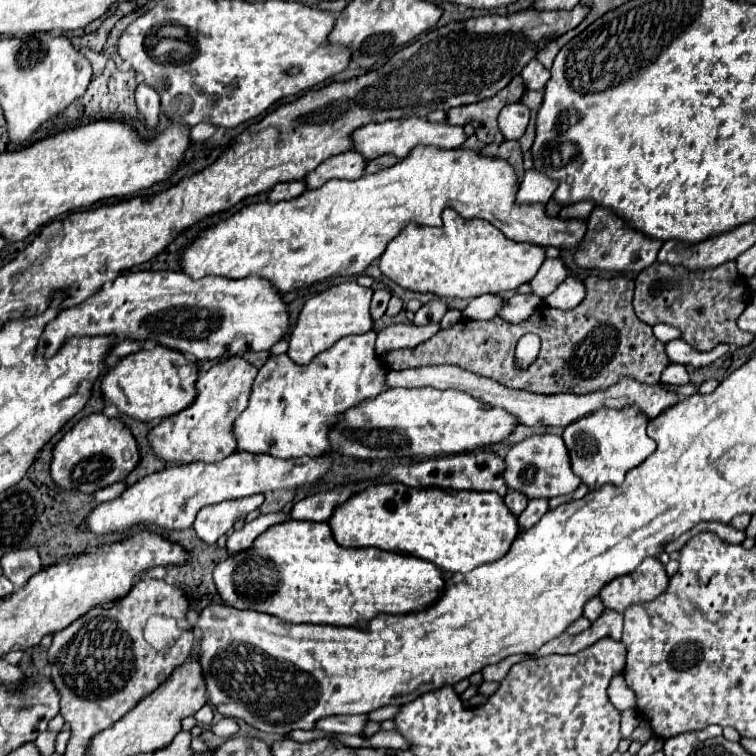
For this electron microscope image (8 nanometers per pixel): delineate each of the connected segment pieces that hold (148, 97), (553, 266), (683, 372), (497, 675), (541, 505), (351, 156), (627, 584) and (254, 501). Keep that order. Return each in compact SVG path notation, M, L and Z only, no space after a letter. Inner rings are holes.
M141 83L141 85L137 85L135 101L137 101L137 109L139 109L139 115L141 115L147 131L155 133L157 123L159 123L159 95L153 89L149 89L145 83Z
M545 259L545 263L541 265L541 269L537 271L537 275L529 281L529 285L531 285L531 291L537 295L537 297L541 297L541 299L545 299L547 295L551 295L565 279L567 279L567 269L565 269L565 265L563 265L563 261L561 259Z
M669 363L669 367L665 367L661 373L661 383L673 383L673 385L689 383L687 367L681 363Z
M513 655L513 657L507 657L503 659L499 665L489 665L483 669L483 677L485 681L503 681L507 677L507 671L511 669L511 665L515 663L521 663L523 659L527 659L529 655Z
M529 499L529 505L525 507L525 511L519 515L519 527L521 529L529 529L529 527L533 527L539 519L541 519L541 515L547 511L549 507L547 507L547 499Z
M345 151L339 155L329 157L327 161L323 161L315 171L311 171L305 177L307 189L317 189L323 183L327 183L329 179L359 179L363 175L363 167L365 167L365 159L357 153L357 151Z
M645 559L631 575L613 579L599 593L607 609L623 613L629 605L653 601L669 587L669 577L659 559Z
M253 495L247 499L233 499L233 501L223 501L219 505L207 505L197 513L193 529L203 543L213 545L237 521L245 519L251 511L259 509L261 503L263 495Z

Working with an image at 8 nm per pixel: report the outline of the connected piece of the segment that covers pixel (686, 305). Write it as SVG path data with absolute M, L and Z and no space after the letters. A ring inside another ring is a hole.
M735 261L723 263L707 271L687 271L683 267L671 267L665 263L653 263L647 271L641 271L635 279L633 307L641 321L647 325L667 323L681 331L681 339L699 351L711 351L719 343L735 347L749 345L753 335L737 329L735 321L743 307L751 301L751 289L745 277L737 273Z

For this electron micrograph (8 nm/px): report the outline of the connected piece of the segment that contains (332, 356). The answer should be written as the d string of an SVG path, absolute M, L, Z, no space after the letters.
M375 331L343 337L339 343L319 353L309 365L295 365L287 355L269 357L253 383L249 407L233 423L237 449L269 453L279 459L329 453L331 445L327 433L335 417L387 389L381 381L387 367L375 355L375 337Z

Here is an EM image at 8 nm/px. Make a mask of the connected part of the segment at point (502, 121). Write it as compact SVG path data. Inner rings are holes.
M522 102L505 105L499 113L499 129L505 139L519 139L529 123L529 109Z

